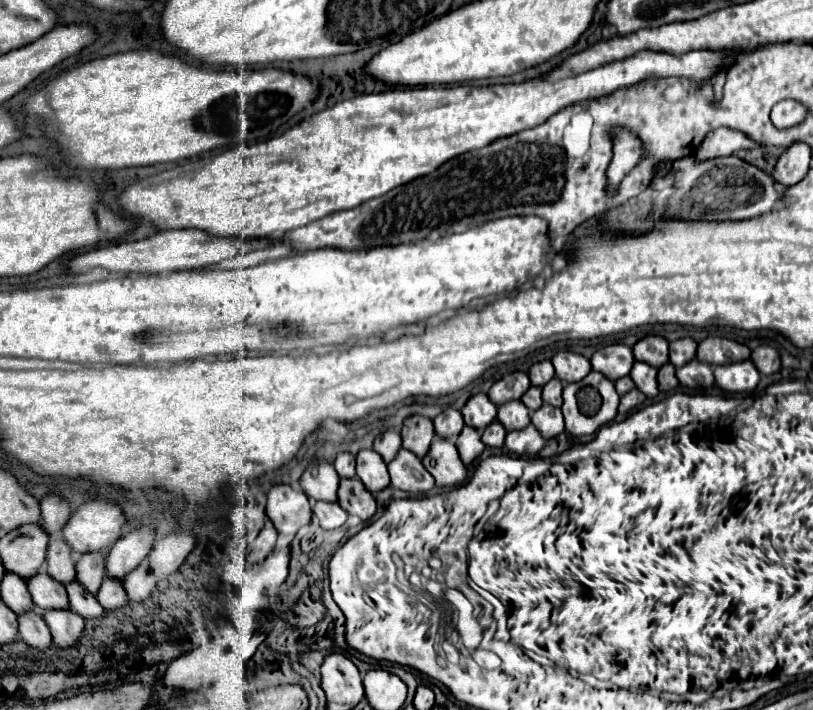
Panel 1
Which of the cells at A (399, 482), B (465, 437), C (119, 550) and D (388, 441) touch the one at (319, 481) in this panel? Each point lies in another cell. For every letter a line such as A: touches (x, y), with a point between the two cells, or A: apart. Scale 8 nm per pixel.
A: apart
B: apart
C: apart
D: apart

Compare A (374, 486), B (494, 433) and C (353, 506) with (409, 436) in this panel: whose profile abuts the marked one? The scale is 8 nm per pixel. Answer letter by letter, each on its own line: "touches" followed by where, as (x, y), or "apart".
A: apart
B: apart
C: apart

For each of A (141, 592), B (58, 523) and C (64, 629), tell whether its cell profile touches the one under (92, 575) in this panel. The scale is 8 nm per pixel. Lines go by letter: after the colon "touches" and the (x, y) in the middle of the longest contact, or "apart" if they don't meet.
A: apart
B: apart
C: apart

